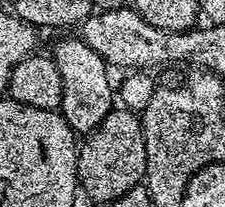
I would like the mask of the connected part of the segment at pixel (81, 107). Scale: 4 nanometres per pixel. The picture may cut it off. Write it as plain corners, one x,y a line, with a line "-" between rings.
62,36
59,38
62,38
59,40
58,43
54,46
54,51
52,51
52,57
54,60
54,63
56,64
56,68
60,72
60,84
62,85
62,105
60,107
60,113
63,118
66,119
67,124
70,125
70,129
77,132
79,135
86,136
90,134
91,131
94,131
94,129
101,124
101,121
104,120
106,116
113,110
116,106
116,90
115,87
110,87
110,74
111,71
108,69
108,63
106,63
103,58
101,58
95,50
92,48
88,48
88,44
86,42
83,42
81,37
74,36
74,38
64,38
68,36

